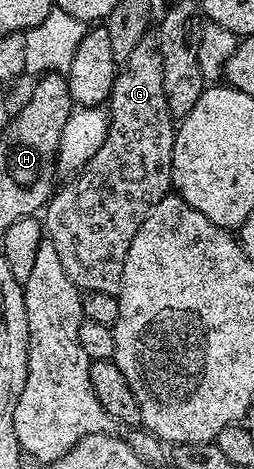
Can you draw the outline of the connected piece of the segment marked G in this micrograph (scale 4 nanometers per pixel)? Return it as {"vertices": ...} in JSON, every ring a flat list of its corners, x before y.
{"vertices":[[145,36,117,69,112,97,106,109,108,135,102,148,94,152,83,170,71,180,65,181,68,183,64,187,61,185,53,193,43,211,42,219,44,218,44,226,48,229,47,241,54,244,66,276,70,276,70,280,81,292,119,295,126,252,130,252,130,244,138,228,142,228,142,220,146,220,150,208,154,208,154,204,158,204,158,200,165,198,173,189,172,153,176,126,166,104,162,52,155,37]]}

